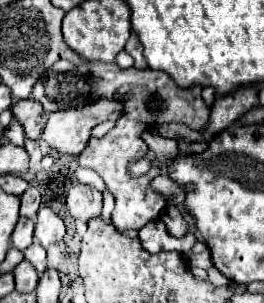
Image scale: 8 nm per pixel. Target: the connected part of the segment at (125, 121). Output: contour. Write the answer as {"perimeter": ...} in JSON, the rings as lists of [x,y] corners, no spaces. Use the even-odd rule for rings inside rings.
{"perimeter":[[[60,60],[60,62],[56,62],[56,64],[52,64],[52,66],[44,72],[44,76],[34,84],[30,98],[34,98],[36,102],[40,102],[42,108],[44,108],[48,114],[50,114],[50,112],[56,112],[56,110],[66,110],[66,108],[80,108],[80,106],[92,104],[92,102],[96,102],[96,100],[100,100],[100,98],[114,98],[114,100],[120,100],[120,102],[122,102],[122,112],[124,112],[124,116],[120,116],[120,118],[116,120],[116,126],[114,126],[106,136],[100,139],[90,138],[88,146],[85,148],[84,152],[80,154],[78,159],[80,166],[86,166],[86,168],[96,170],[96,172],[104,178],[106,188],[114,194],[114,198],[116,198],[116,208],[114,208],[114,212],[112,212],[112,224],[114,224],[116,220],[124,222],[124,224],[114,224],[114,228],[116,228],[118,232],[140,230],[140,228],[146,226],[150,220],[158,220],[160,214],[162,214],[162,210],[166,208],[166,198],[150,186],[150,182],[152,182],[162,170],[160,170],[160,164],[156,162],[156,158],[150,156],[150,150],[148,150],[146,142],[142,140],[142,132],[152,130],[152,128],[158,126],[158,124],[168,124],[168,122],[182,122],[182,124],[186,124],[186,126],[192,128],[192,130],[202,130],[202,128],[206,126],[208,118],[210,118],[210,114],[208,114],[210,110],[208,110],[208,106],[204,104],[204,100],[200,98],[198,86],[196,86],[194,90],[182,90],[182,88],[174,86],[174,82],[170,82],[170,76],[168,76],[168,74],[162,74],[162,72],[156,72],[156,70],[148,70],[148,68],[146,68],[146,70],[136,70],[136,68],[124,70],[124,68],[120,68],[118,64],[114,64],[114,62],[112,62],[112,64],[106,64],[106,62],[84,62],[84,64],[80,64],[80,66],[74,66],[74,64],[68,62],[68,60]],[[148,156],[150,156],[150,160],[152,160],[152,172],[146,172],[144,176],[138,176],[138,178],[130,176],[128,166],[130,166],[132,162],[136,162],[136,160],[140,160],[140,158],[148,158]]]}

